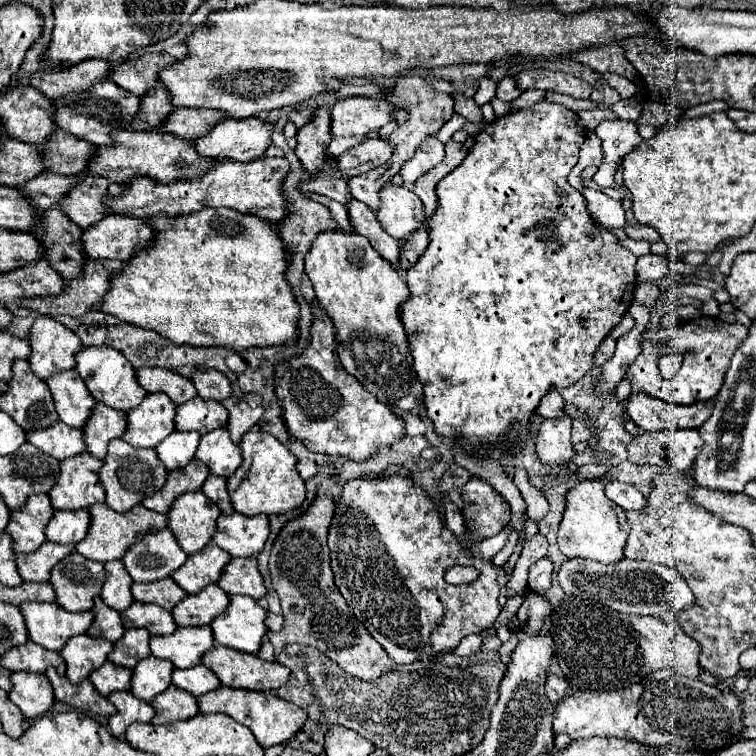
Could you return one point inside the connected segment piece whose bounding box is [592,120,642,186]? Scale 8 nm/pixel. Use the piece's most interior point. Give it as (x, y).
(619, 137)

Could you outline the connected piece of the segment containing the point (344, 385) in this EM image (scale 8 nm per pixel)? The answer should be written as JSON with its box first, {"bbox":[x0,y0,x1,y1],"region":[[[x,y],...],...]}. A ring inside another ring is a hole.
{"bbox":[274,300,404,462],"region":[[[316,300],[310,302],[310,308],[314,320],[312,320],[310,342],[306,350],[290,360],[278,362],[274,368],[274,388],[276,388],[278,404],[282,408],[282,420],[290,430],[290,434],[294,438],[300,438],[308,450],[330,454],[330,456],[346,456],[356,462],[362,462],[374,456],[380,448],[390,448],[392,442],[404,434],[404,420],[394,416],[386,404],[378,402],[352,374],[344,372],[340,358],[336,356],[332,320]]]}

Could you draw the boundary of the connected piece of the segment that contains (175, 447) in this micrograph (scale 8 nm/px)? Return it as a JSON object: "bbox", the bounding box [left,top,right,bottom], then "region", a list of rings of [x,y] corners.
{"bbox":[156,430,200,470],"region":[[[174,430],[170,436],[166,436],[166,440],[162,440],[156,446],[156,454],[168,470],[184,468],[184,464],[188,464],[188,460],[194,458],[198,442],[200,442],[198,432],[178,432],[178,430]]]}

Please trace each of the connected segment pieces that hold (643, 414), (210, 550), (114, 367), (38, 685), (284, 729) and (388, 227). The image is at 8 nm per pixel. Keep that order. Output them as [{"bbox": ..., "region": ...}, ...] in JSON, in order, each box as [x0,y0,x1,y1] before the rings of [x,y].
[{"bbox":[626,392,713,432],"region":[[[636,392],[626,402],[626,414],[630,416],[630,420],[636,422],[640,430],[648,432],[682,430],[682,428],[698,430],[700,424],[710,417],[713,406],[713,400],[700,400],[688,406],[664,404],[662,400]]]},{"bbox":[170,542,228,594],"region":[[[210,542],[204,550],[190,554],[188,560],[176,572],[170,574],[170,578],[188,594],[196,594],[220,576],[228,560],[228,554]]]},{"bbox":[76,346,146,412],"region":[[[84,346],[80,352],[76,352],[76,372],[84,380],[88,392],[92,392],[94,400],[104,402],[110,408],[128,412],[134,406],[138,406],[146,396],[136,382],[136,372],[132,364],[128,364],[128,360],[116,348]]]},{"bbox":[10,672,54,718],"region":[[[12,672],[10,700],[20,708],[26,718],[38,718],[50,710],[54,704],[52,686],[44,674],[32,672]]]},{"bbox":[198,686,306,748],"region":[[[220,686],[218,690],[212,690],[204,696],[200,696],[198,706],[204,714],[222,712],[222,714],[232,716],[236,722],[240,722],[252,730],[252,734],[256,736],[256,740],[262,748],[270,748],[270,746],[288,742],[298,730],[302,730],[302,726],[306,722],[306,712],[302,708],[296,708],[296,704],[292,704],[292,702],[280,700],[272,692],[254,692],[254,690]]]},{"bbox":[376,184,424,240],"region":[[[388,184],[380,190],[380,208],[376,210],[376,218],[392,238],[404,240],[404,236],[424,224],[424,204],[406,186]]]}]

